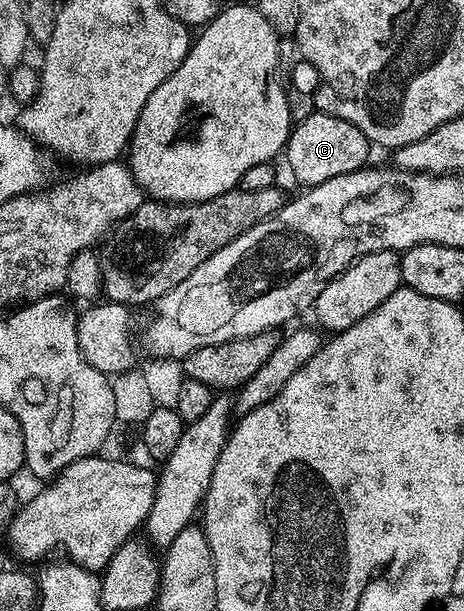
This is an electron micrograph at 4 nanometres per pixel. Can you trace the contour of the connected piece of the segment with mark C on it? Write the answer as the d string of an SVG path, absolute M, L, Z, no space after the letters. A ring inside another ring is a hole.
M315 111L310 118L299 121L288 136L286 157L288 168L300 186L321 184L330 178L338 178L342 174L358 172L369 163L368 148L370 142L358 126L346 122L337 116L322 111Z

